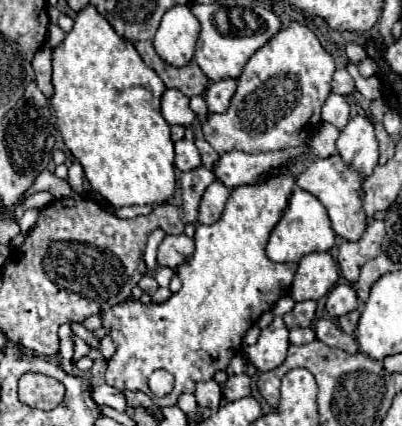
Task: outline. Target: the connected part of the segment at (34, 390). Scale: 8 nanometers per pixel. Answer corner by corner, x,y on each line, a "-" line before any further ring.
25,373
18,381
18,397
37,409
57,407
65,395
65,387
52,377
40,373

